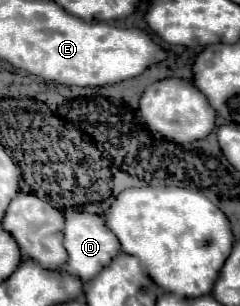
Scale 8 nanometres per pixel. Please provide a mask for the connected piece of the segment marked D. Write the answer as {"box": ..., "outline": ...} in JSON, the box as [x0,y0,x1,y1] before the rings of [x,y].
{"box":[63,213,119,283],"outline":[[[67,213],[65,215],[65,229],[63,229],[63,245],[69,255],[65,263],[65,271],[73,277],[79,277],[83,283],[93,279],[103,267],[111,263],[111,259],[119,253],[117,237],[105,227],[101,215],[91,213]]]}

